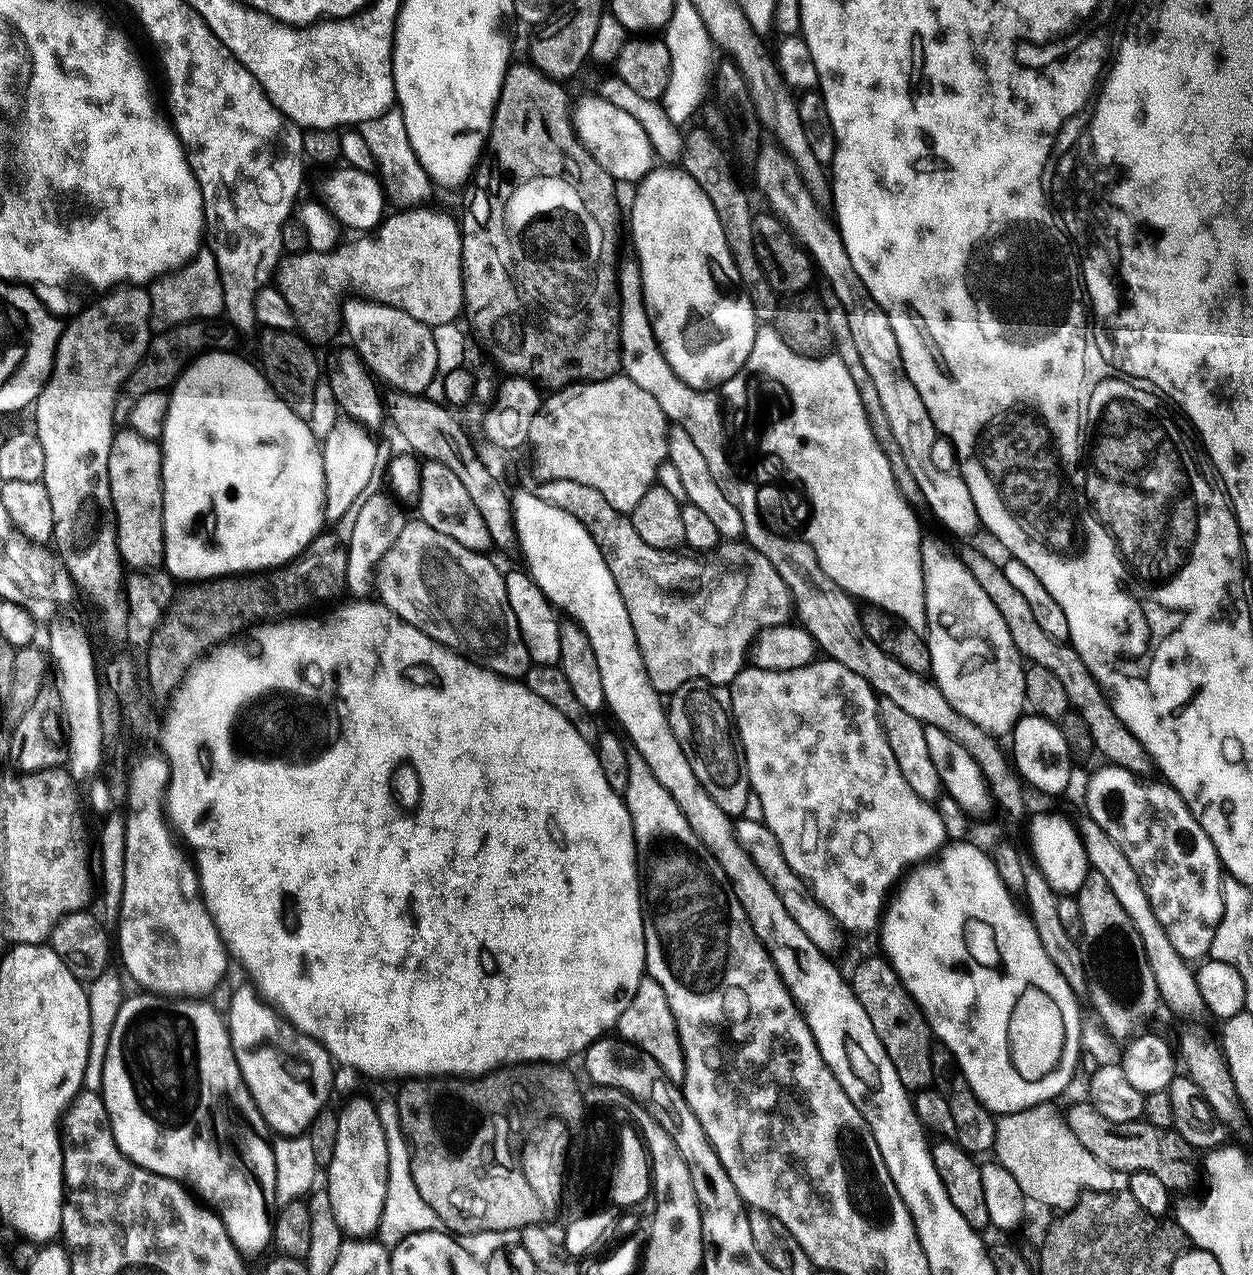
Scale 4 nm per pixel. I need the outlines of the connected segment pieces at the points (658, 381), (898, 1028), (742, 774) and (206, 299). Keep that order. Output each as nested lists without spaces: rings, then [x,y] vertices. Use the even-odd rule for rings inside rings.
[[[637,260],[622,262],[615,269],[615,272],[616,292],[620,295],[620,300],[618,299],[618,323],[620,326],[620,367],[623,375],[630,377],[634,382],[638,382],[638,386],[642,386],[642,390],[646,390],[646,394],[653,396],[654,402],[658,402],[658,406],[662,406],[664,415],[668,417],[669,421],[675,427],[686,430],[686,434],[690,434],[690,438],[694,438],[698,442],[720,439],[723,441],[725,439],[724,420],[720,417],[720,404],[716,401],[715,396],[717,393],[712,390],[691,388],[689,384],[682,382],[682,378],[678,378],[678,374],[674,374],[670,362],[666,362],[666,358],[662,354],[648,317],[648,311],[644,305],[644,287],[640,277],[640,263]]]
[[[880,954],[866,957],[853,970],[852,976],[850,972],[850,983],[858,1002],[862,1002],[862,1010],[866,1010],[870,1023],[874,1025],[874,1031],[878,1033],[886,1054],[890,1054],[890,1062],[894,1062],[894,1070],[897,1071],[902,1086],[909,1090],[923,1090],[929,1087],[932,1084],[932,1049],[934,1047],[932,1027],[928,1025],[923,1010],[917,1006],[912,995],[904,988],[904,983],[898,978],[889,960]]]
[[[688,680],[671,693],[666,708],[668,721],[694,770],[694,778],[702,782],[706,794],[730,818],[745,815],[750,804],[748,767],[744,765],[744,750],[740,746],[740,735],[736,732],[736,722],[732,718],[732,690],[722,684],[711,684],[708,680]]]
[[[201,246],[191,259],[177,268],[156,277],[147,285],[152,311],[153,333],[167,332],[179,324],[188,324],[191,320],[215,321],[224,310],[222,282],[218,274],[218,262],[211,247]]]

